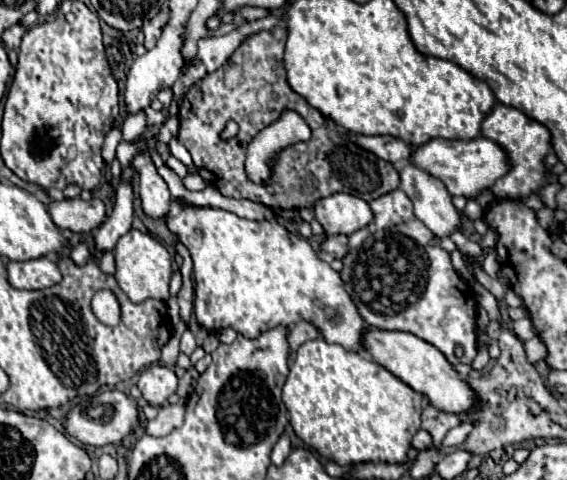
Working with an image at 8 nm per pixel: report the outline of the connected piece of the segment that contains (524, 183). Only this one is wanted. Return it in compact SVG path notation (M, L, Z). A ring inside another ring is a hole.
M497 103L495 109L485 117L483 127L481 127L481 135L499 143L507 151L509 161L511 161L511 171L493 185L495 195L511 197L511 199L513 197L525 199L547 183L547 169L543 165L543 159L551 151L551 133L543 123L527 117L523 111L519 111L515 107Z

